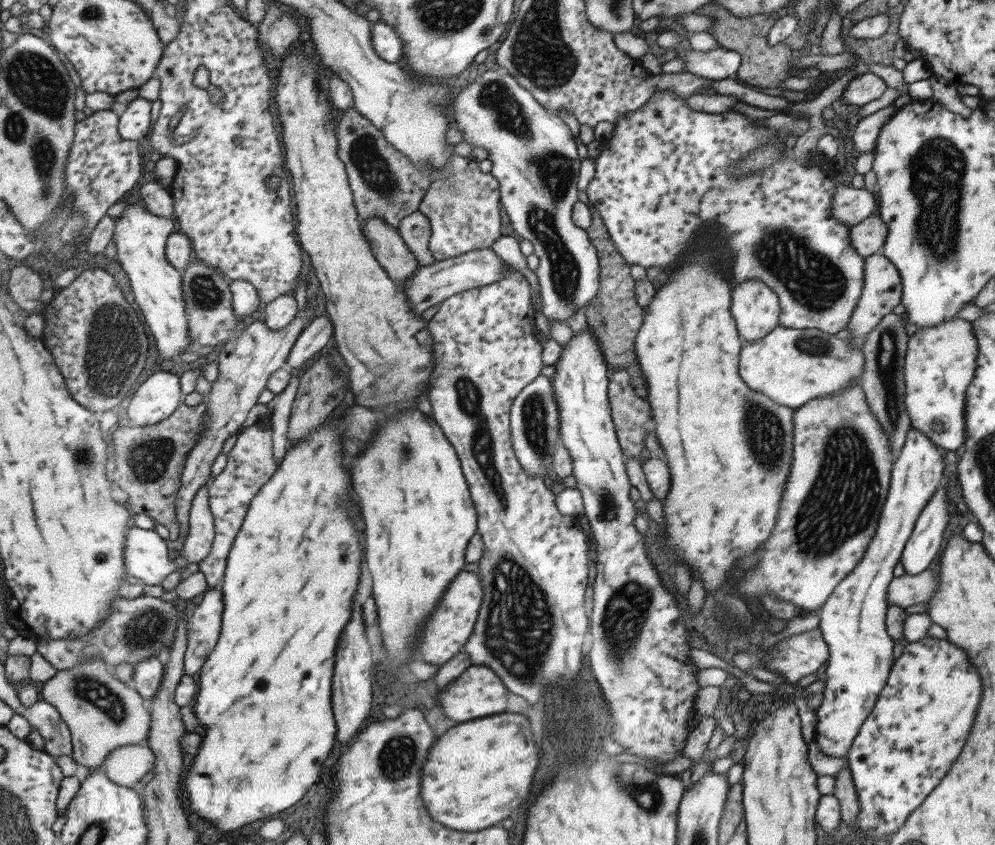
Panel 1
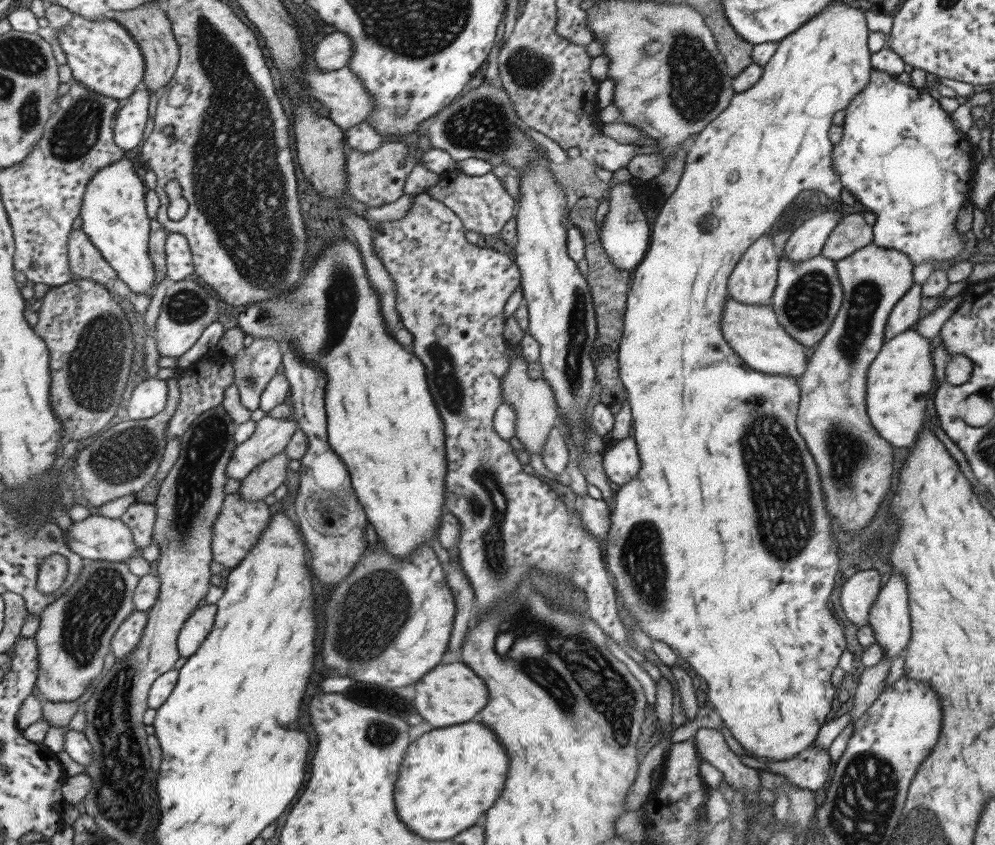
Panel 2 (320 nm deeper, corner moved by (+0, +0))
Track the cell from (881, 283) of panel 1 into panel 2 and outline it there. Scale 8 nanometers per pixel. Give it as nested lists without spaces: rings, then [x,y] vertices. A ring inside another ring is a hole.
[[[871,243],[841,260],[834,261],[834,265],[841,291],[843,291],[842,301],[823,338],[809,351],[806,365],[797,380],[800,390],[797,430],[817,464],[821,492],[825,496],[827,514],[833,520],[833,527],[845,532],[861,532],[869,524],[879,504],[889,492],[893,462],[891,454],[893,446],[878,437],[866,413],[864,397],[866,370],[884,342],[883,333],[890,310],[913,286],[912,262],[899,250],[879,248]]]

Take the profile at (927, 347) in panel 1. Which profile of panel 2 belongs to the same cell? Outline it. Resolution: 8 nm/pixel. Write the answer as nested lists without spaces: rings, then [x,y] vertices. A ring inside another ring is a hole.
[[[907,329],[883,342],[866,370],[865,408],[879,438],[897,448],[911,448],[917,431],[925,425],[925,402],[931,390],[931,341],[916,330]]]

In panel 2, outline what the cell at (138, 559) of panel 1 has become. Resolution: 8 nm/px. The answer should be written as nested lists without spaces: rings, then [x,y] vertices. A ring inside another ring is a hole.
[[[92,513],[82,521],[73,522],[64,537],[64,541],[73,552],[76,552],[85,560],[125,562],[131,555],[139,554],[141,556],[141,548],[136,545],[132,532],[125,522],[121,519],[101,516],[97,513]]]

